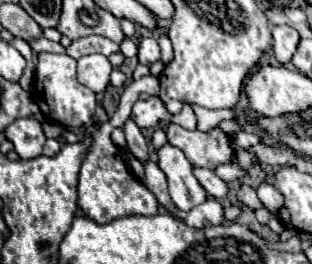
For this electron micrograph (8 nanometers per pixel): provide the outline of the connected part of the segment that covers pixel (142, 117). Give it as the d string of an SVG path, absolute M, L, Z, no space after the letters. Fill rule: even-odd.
M151 96L149 100L137 100L133 104L131 118L139 128L155 128L161 122L173 122L173 116L167 112L159 96Z

